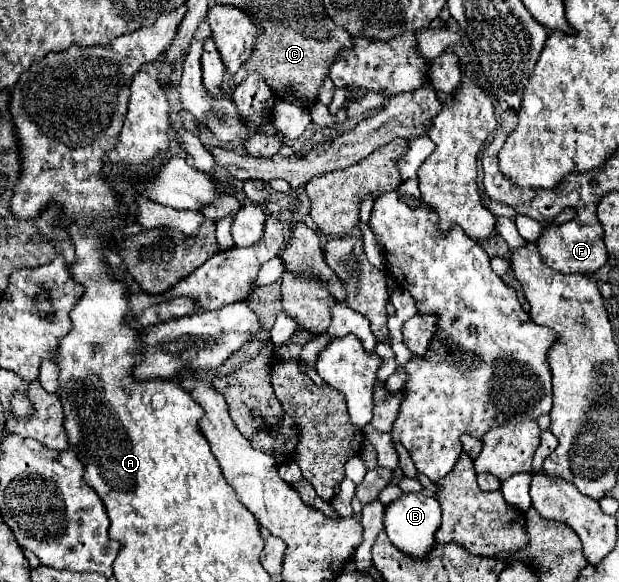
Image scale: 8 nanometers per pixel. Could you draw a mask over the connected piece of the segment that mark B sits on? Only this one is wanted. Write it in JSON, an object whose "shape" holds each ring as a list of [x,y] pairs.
{"shape":[[[403,492],[397,500],[393,500],[385,508],[383,524],[385,524],[385,534],[397,548],[401,548],[401,552],[409,552],[409,556],[423,558],[425,554],[429,554],[429,548],[433,548],[435,544],[433,536],[441,524],[441,508],[433,496],[425,496],[421,492],[419,494]]]}

